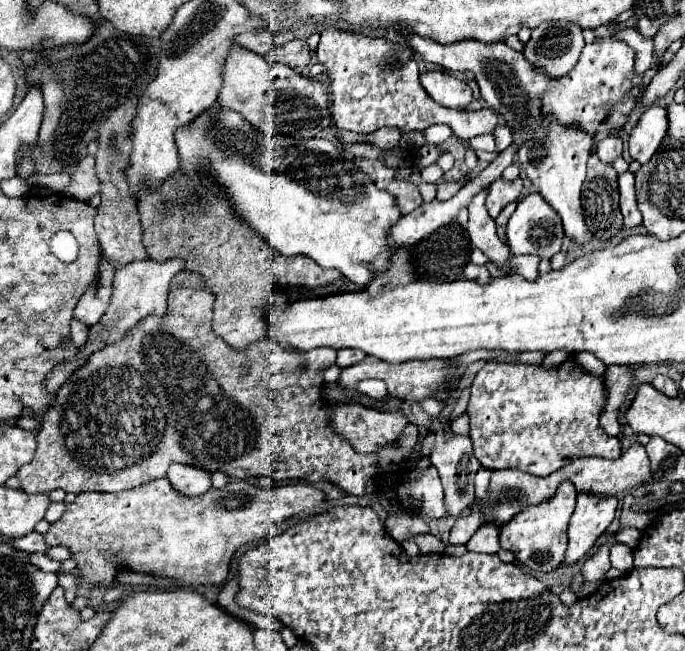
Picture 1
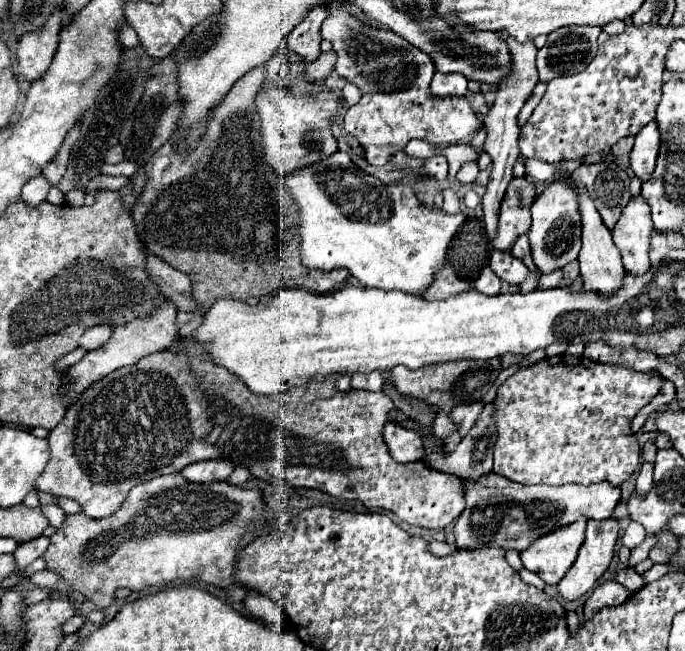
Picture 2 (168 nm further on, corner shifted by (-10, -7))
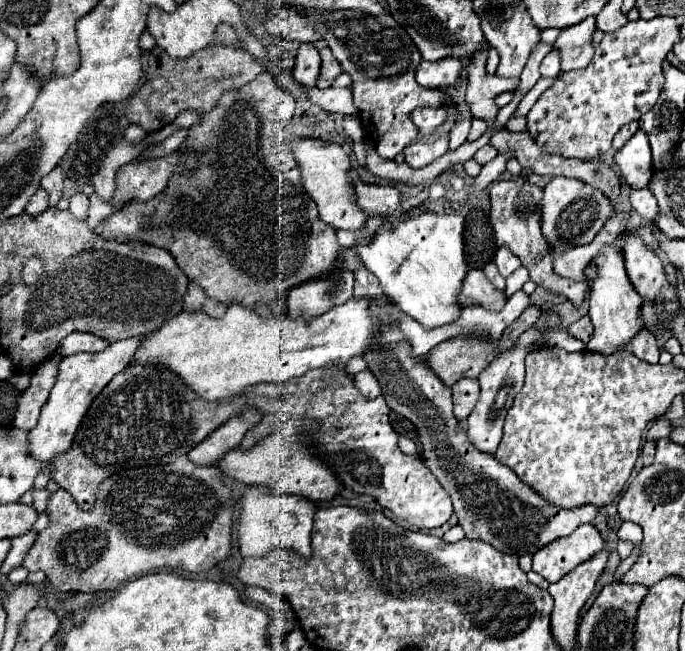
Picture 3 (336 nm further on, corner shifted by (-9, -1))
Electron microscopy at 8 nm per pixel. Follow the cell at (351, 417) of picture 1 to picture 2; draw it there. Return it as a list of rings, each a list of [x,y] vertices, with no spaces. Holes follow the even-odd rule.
[[[385,423],[383,439],[385,439],[385,445],[389,447],[389,455],[399,463],[421,461],[425,455],[423,437],[415,429],[405,429],[397,423]]]

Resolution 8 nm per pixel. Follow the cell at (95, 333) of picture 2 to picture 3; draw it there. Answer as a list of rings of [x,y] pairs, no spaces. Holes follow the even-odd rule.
[[[70,333],[62,343],[60,343],[60,355],[74,355],[74,353],[96,353],[108,347],[106,339],[100,339],[90,333]]]

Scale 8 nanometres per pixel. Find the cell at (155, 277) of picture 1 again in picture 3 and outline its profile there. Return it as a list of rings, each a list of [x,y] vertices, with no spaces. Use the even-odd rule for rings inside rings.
[[[124,339],[110,343],[100,353],[76,353],[62,357],[58,365],[58,381],[50,393],[48,403],[42,407],[38,425],[28,433],[28,453],[38,459],[40,463],[50,463],[58,453],[66,453],[74,441],[74,433],[78,431],[78,425],[82,423],[82,417],[86,415],[86,409],[92,405],[94,397],[106,387],[106,383],[112,381],[116,373],[126,369],[130,363],[130,357],[140,347],[140,339]]]

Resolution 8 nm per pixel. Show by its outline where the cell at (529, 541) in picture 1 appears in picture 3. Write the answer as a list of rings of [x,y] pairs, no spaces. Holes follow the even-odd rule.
[[[580,525],[572,535],[552,541],[534,553],[532,571],[542,575],[548,583],[558,583],[566,573],[576,569],[604,549],[604,539],[592,525]]]

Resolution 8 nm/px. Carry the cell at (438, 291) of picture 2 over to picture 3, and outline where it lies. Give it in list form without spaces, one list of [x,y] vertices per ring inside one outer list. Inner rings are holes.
[[[470,269],[462,283],[460,301],[466,305],[486,305],[486,309],[502,309],[506,295],[498,291],[480,269]]]

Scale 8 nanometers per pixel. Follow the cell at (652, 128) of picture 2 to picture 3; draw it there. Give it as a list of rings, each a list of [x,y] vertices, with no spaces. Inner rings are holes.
[[[638,129],[632,135],[632,139],[614,155],[614,163],[620,169],[622,179],[634,189],[642,189],[648,185],[652,177],[650,161],[652,161],[652,153],[650,153],[648,137],[642,129]]]

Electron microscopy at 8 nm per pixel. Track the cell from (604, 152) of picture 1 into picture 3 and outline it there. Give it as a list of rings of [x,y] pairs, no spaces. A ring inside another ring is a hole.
[[[634,121],[634,123],[630,123],[630,125],[624,125],[618,133],[616,133],[616,137],[614,137],[614,149],[620,149],[630,137],[632,137],[632,133],[638,129],[638,121]]]

